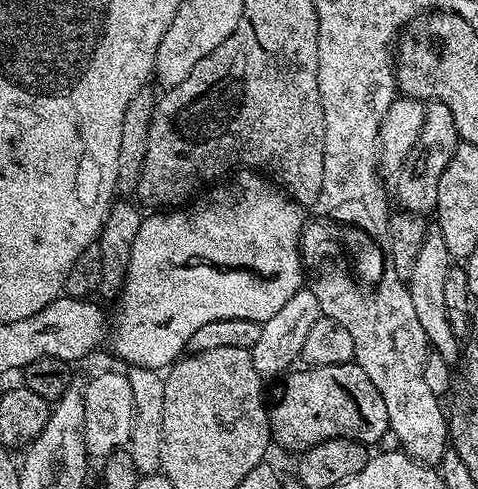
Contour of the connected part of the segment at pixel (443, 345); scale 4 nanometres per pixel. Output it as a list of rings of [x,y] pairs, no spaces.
[[[429,231],[423,237],[421,251],[417,259],[413,259],[413,271],[405,284],[409,291],[409,299],[413,299],[413,308],[417,320],[427,336],[427,344],[434,352],[440,353],[446,361],[455,363],[461,357],[461,338],[453,331],[449,323],[449,311],[445,307],[445,279],[453,268],[453,258],[449,247],[445,247],[445,239],[437,231]]]

